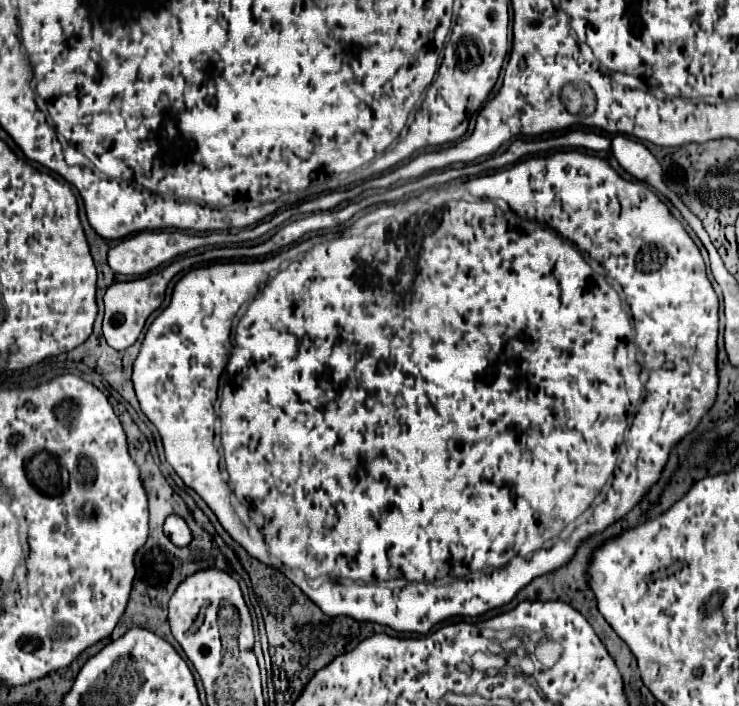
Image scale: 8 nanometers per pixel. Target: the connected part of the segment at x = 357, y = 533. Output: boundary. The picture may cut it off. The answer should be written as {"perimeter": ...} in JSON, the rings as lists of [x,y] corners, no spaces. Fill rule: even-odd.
{"perimeter":[[[568,150],[568,152],[538,156],[538,158],[536,156],[526,158],[490,176],[474,177],[464,183],[439,189],[438,192],[434,190],[424,192],[420,196],[408,198],[406,203],[381,206],[361,216],[353,225],[341,232],[344,233],[339,235],[332,232],[318,233],[274,256],[249,261],[217,261],[186,272],[176,282],[168,308],[164,308],[160,316],[156,316],[156,320],[150,324],[146,338],[142,342],[140,354],[134,362],[134,374],[132,374],[140,408],[146,414],[146,418],[158,428],[162,436],[166,460],[174,468],[174,472],[182,478],[182,482],[192,490],[196,490],[196,494],[212,508],[222,528],[252,558],[284,572],[286,578],[292,580],[330,618],[352,616],[354,620],[360,620],[360,622],[376,622],[376,624],[390,626],[396,632],[428,634],[432,626],[436,626],[446,618],[452,618],[452,616],[474,618],[488,610],[510,604],[512,598],[534,578],[550,574],[560,566],[568,564],[584,540],[594,534],[600,534],[616,520],[624,518],[660,480],[660,474],[668,462],[670,450],[700,424],[700,420],[710,412],[710,408],[716,402],[718,296],[706,276],[702,254],[694,244],[694,240],[684,230],[684,226],[670,214],[668,206],[660,200],[660,196],[652,188],[648,188],[646,184],[630,182],[622,178],[606,160],[598,156],[590,156],[578,150]],[[399,206],[404,212],[400,212],[402,216],[396,222],[395,216]],[[582,252],[586,252],[592,260],[596,260],[604,268],[608,278],[614,278],[622,284],[623,294],[614,290],[612,282],[604,274],[598,274],[592,270],[592,266],[588,264]],[[624,294],[626,294],[626,302],[630,304],[632,320],[625,306]],[[250,298],[254,300],[244,312],[244,316],[240,316],[238,320],[236,338],[232,342],[232,358],[228,358],[230,354],[228,338],[230,338],[232,320],[236,318],[240,306]],[[638,348],[644,352],[644,360],[650,370],[650,380],[646,382],[646,386],[640,382],[640,364],[636,360]],[[308,362],[314,364],[312,370],[308,368]],[[222,372],[226,374],[226,380],[232,392],[224,394],[220,402],[222,426],[220,426],[220,443],[216,443],[218,446],[216,448],[214,446],[214,420],[216,420],[214,402],[218,396],[218,382]],[[644,388],[646,388],[646,398],[640,404]],[[628,418],[634,418],[630,426],[628,426]],[[626,430],[628,430],[628,452],[622,464],[616,466],[618,462],[616,446],[622,446]],[[223,448],[228,473],[226,470],[220,470]],[[612,470],[614,470],[612,486],[606,492],[604,500],[594,508],[592,518],[588,518],[588,522],[584,522],[584,525],[579,525],[568,536],[566,542],[556,542],[550,550],[544,550],[546,542],[558,538],[560,532],[570,522],[574,522],[580,514],[584,514],[592,506],[596,496],[602,492],[604,482],[608,482],[608,478],[612,476]],[[518,556],[524,558],[522,568],[504,568]],[[470,572],[480,572],[480,576],[464,580],[464,576],[468,576]],[[318,576],[330,576],[340,580],[326,580],[318,588],[312,588],[308,580],[314,580]]]}

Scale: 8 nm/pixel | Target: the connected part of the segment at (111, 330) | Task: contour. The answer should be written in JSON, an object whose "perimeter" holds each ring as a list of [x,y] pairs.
{"perimeter":[[[184,256],[176,262],[172,262],[168,268],[156,272],[156,274],[150,274],[150,276],[144,276],[144,278],[138,278],[138,280],[132,280],[132,282],[116,282],[112,284],[106,294],[104,294],[104,338],[106,342],[114,348],[114,350],[126,350],[128,346],[132,346],[144,324],[146,324],[146,318],[160,308],[162,300],[164,300],[164,292],[166,292],[166,286],[168,282],[178,274],[182,272],[186,266],[190,268],[192,264],[196,264],[198,260],[202,260],[204,256]]]}

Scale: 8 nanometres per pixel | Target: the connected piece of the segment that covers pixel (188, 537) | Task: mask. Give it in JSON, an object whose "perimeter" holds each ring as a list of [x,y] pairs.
{"perimeter":[[[176,514],[168,516],[168,520],[164,524],[164,532],[172,540],[172,544],[176,544],[180,548],[188,546],[192,542],[192,532],[190,532],[188,524],[180,516],[176,516]]]}

